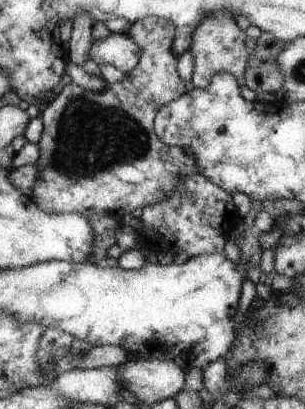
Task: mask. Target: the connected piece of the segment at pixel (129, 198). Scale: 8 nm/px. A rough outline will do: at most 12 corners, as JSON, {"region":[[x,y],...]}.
{"region":[[170,19],[127,31],[139,64],[100,92],[71,82],[39,114],[42,211],[86,217],[166,199],[197,173],[157,111],[186,92]]}

